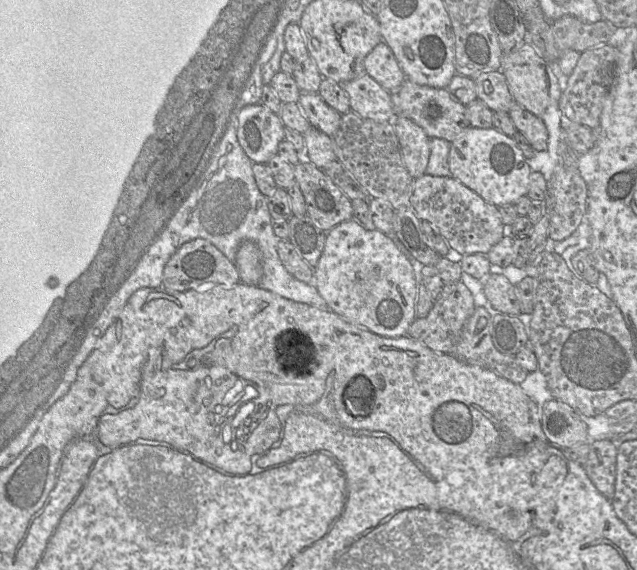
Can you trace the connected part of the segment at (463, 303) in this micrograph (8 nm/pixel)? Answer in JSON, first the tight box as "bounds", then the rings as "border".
{"bounds":[406,279,474,355],"border":[[[460,279],[454,283],[446,283],[427,316],[415,318],[406,335],[420,341],[433,351],[454,355],[462,329],[474,309],[473,295]]]}

